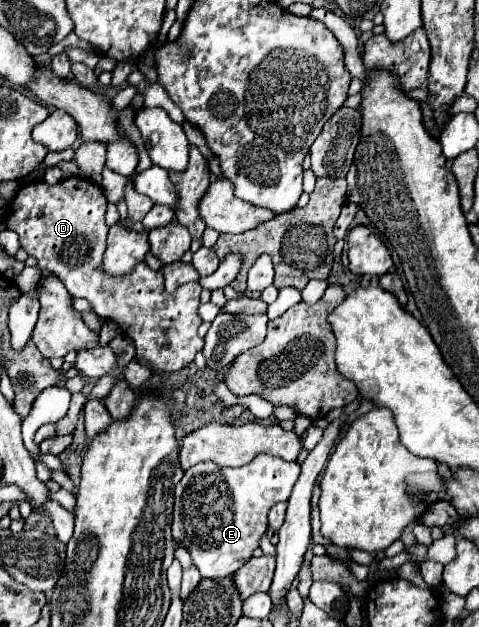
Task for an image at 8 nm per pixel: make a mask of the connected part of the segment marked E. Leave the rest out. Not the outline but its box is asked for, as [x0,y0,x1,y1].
[174,453,300,581]

